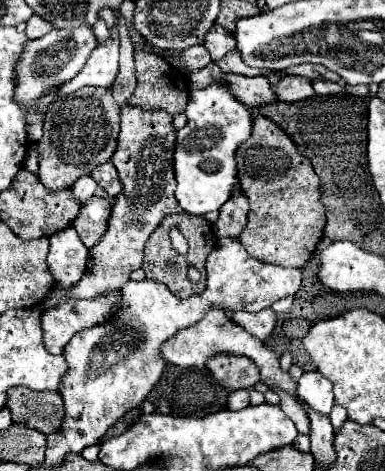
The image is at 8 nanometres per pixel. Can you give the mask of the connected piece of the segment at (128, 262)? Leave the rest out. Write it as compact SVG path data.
M125 105L121 109L121 133L111 163L119 171L123 191L115 197L107 231L103 233L101 241L89 249L89 261L83 279L73 289L63 291L61 297L53 291L47 293L41 301L41 309L59 307L69 299L95 299L111 291L119 291L129 281L131 273L141 267L143 247L157 223L161 223L167 215L185 213L175 199L175 145L177 129L173 127L173 117L165 109L145 111L143 107L133 105Z

